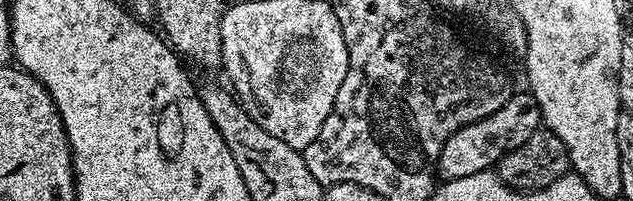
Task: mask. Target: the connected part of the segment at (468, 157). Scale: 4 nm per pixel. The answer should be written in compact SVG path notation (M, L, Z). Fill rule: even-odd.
M530 92L512 93L507 103L499 111L477 119L461 127L449 136L445 148L439 157L438 167L443 168L443 178L450 180L461 176L473 176L482 170L498 167L504 154L521 148L543 126L543 112L537 100Z

